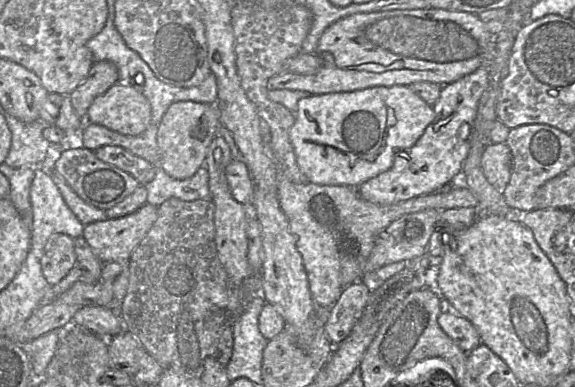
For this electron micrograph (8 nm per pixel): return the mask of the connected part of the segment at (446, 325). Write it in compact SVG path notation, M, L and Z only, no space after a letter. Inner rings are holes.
M442 297L438 324L466 353L481 344L480 335L474 325L468 319L454 312Z

